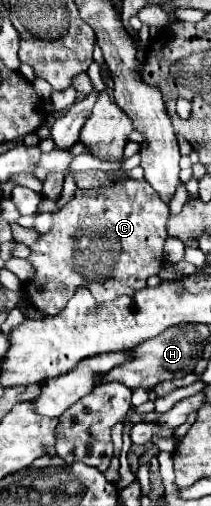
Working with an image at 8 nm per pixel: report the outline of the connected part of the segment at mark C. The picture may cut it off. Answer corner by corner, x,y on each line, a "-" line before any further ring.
126,179
124,183
116,183
112,187
100,187
96,191
90,191
92,195
96,195
102,189
109,189
105,193
99,193
102,201
101,199
97,201
95,197
87,195
87,190
77,190
72,199
54,213
50,231
40,236
38,243
30,246
31,253
28,261
34,265
38,275
28,283
26,291
30,297
38,295
38,301
32,301
32,303
42,313
56,315
58,311
62,311
64,305
68,303
68,297
72,297
78,285
86,285
88,289
94,285
118,285
118,287
124,287
126,293
144,289
146,279
150,275
156,275
158,269
163,265
164,239
168,235
166,233
168,205
158,199
158,193
146,181

